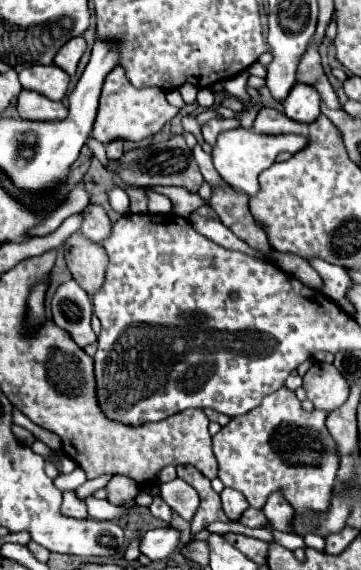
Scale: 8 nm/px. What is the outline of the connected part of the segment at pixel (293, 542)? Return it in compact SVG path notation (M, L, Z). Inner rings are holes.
M272 531L272 535L275 542L283 545L283 547L295 551L298 548L305 548L304 540L301 536L297 536L293 533L284 533L280 531Z

